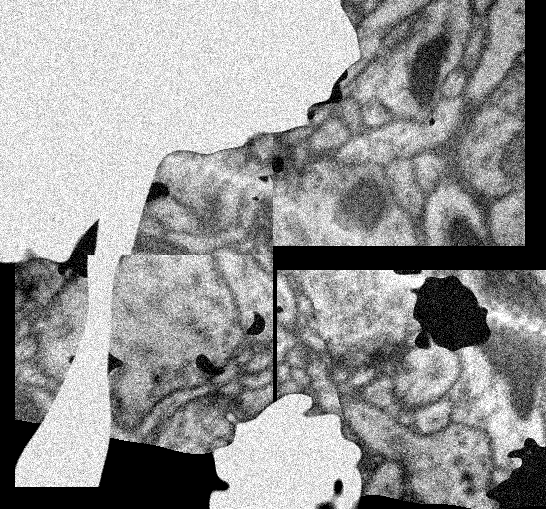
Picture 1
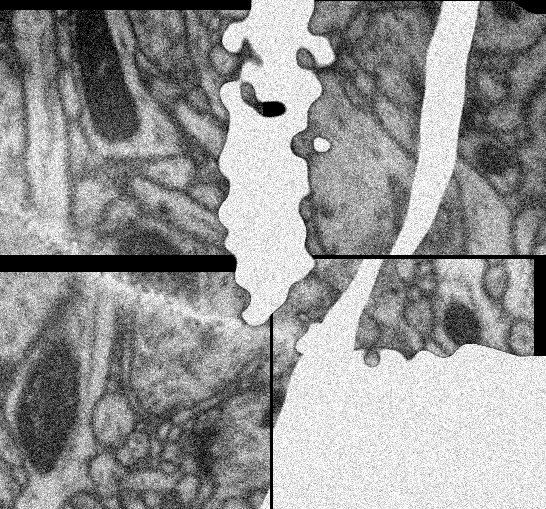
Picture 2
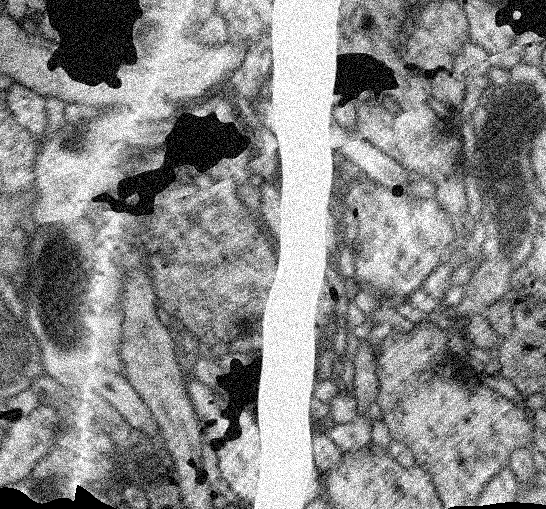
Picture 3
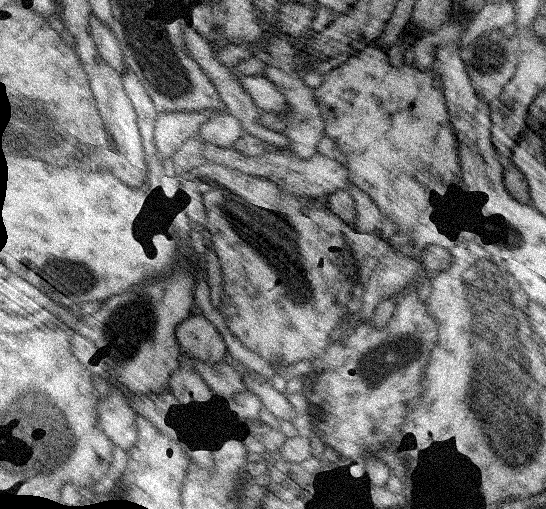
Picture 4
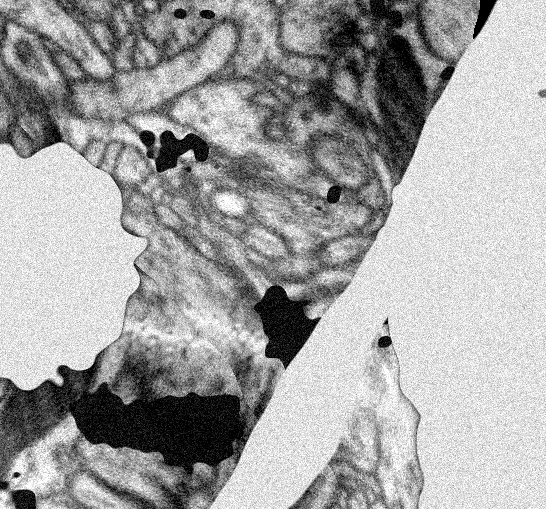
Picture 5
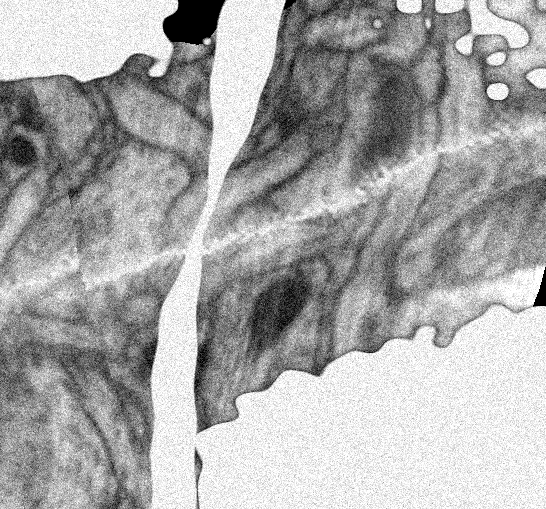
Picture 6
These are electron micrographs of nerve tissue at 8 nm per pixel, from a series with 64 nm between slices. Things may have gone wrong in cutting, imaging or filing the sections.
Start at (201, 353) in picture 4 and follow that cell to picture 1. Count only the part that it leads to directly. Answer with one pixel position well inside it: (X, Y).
(424, 373)

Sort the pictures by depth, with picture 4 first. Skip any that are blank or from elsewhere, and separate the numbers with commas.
4, 2, 6, 1, 5, 3

